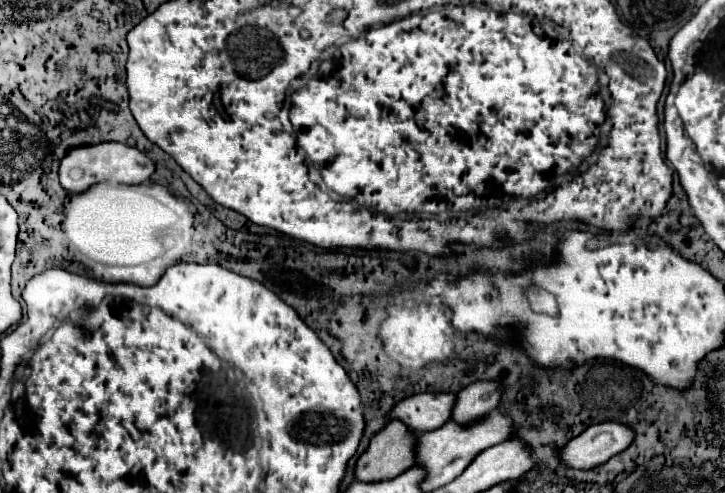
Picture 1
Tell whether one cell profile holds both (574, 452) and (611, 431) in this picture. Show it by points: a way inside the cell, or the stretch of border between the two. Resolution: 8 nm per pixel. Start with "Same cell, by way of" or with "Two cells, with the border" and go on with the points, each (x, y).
Same cell, by way of (596, 429)

